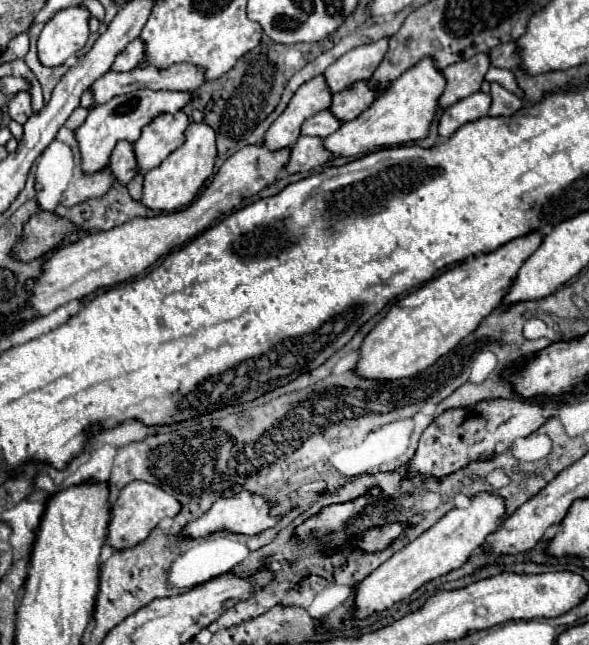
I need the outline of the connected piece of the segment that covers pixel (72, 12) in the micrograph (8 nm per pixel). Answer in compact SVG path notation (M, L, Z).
M85 6L59 10L39 36L39 60L45 66L61 66L69 56L77 54L89 38L89 18L91 12Z

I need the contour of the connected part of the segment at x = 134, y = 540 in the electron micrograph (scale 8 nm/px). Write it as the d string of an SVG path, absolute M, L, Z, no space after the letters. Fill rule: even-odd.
M131 482L127 484L121 492L119 492L119 498L117 502L113 504L113 518L109 522L109 536L107 536L107 544L113 548L113 550L127 550L127 548L133 548L135 544L143 542L151 530L163 520L163 518L171 518L175 516L181 506L179 502L167 494L165 490L161 490L159 486L153 486L153 484L147 484L147 482Z

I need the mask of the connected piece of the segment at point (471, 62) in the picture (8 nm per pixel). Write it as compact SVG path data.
M487 52L475 54L469 60L461 60L461 62L447 66L443 70L443 74L447 78L447 88L445 88L443 96L439 98L439 106L449 108L457 100L463 100L469 94L477 92L481 88L481 82L485 80L485 74L489 68L491 68L491 60L489 60Z

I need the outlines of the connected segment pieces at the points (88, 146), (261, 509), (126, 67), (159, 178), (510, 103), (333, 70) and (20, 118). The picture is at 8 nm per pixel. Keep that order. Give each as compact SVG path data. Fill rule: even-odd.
M141 88L131 94L115 96L105 104L97 104L83 126L75 130L75 136L79 140L81 148L81 160L83 160L83 170L85 172L97 172L109 164L111 152L119 140L129 140L135 142L141 136L141 130L145 124L149 124L159 112L177 112L185 108L189 102L193 102L195 94L191 92L177 92L177 90L149 90Z
M241 492L233 498L223 498L199 520L185 526L183 534L191 538L207 536L217 530L229 530L239 534L257 534L277 524L277 516L269 516L269 504L253 498L249 492Z
M141 38L133 40L113 62L113 70L117 72L129 72L133 68L137 68L141 62L145 62L147 54L145 54L145 42Z
M191 122L191 126L187 128L185 144L179 146L175 152L171 152L157 168L153 168L145 174L141 202L151 210L163 210L163 212L181 210L187 204L191 204L193 198L197 196L199 188L213 174L215 160L217 160L217 142L215 140L217 140L217 134L209 124Z
M491 82L491 98L493 98L493 104L491 104L489 116L511 116L517 110L521 110L525 104L519 96L505 90L499 82Z
M381 38L377 42L353 48L347 54L343 54L337 62L333 62L325 70L325 78L331 92L341 92L343 88L349 88L357 80L371 78L375 68L383 62L387 48L389 38Z
M19 92L19 94L9 102L9 116L11 116L15 122L25 124L31 114L33 114L33 110L31 110L31 96L29 96L29 92Z

